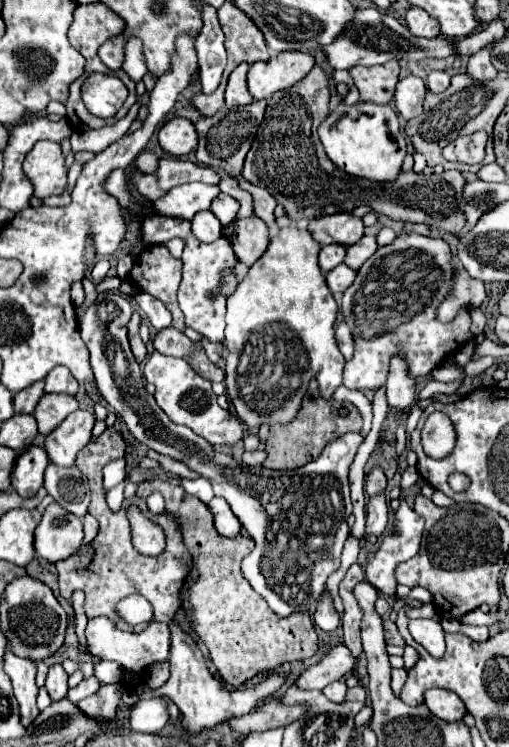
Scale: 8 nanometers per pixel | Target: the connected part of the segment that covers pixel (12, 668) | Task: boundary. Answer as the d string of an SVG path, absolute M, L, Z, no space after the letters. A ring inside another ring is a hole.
M11 648L5 650L3 656L3 672L11 678L15 698L21 706L21 724L29 726L39 716L39 708L35 704L39 686L35 684L37 674L37 662L31 658L21 658L11 652Z

